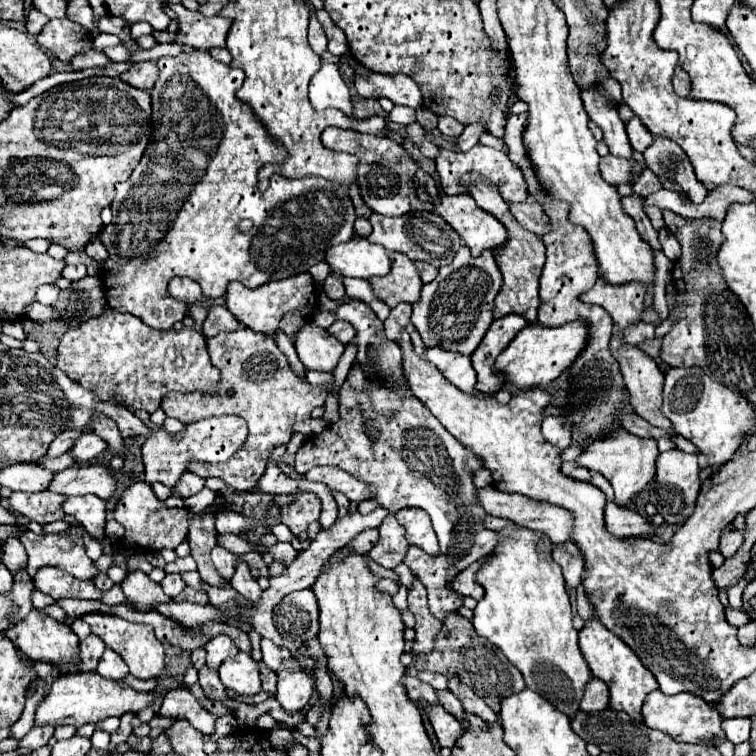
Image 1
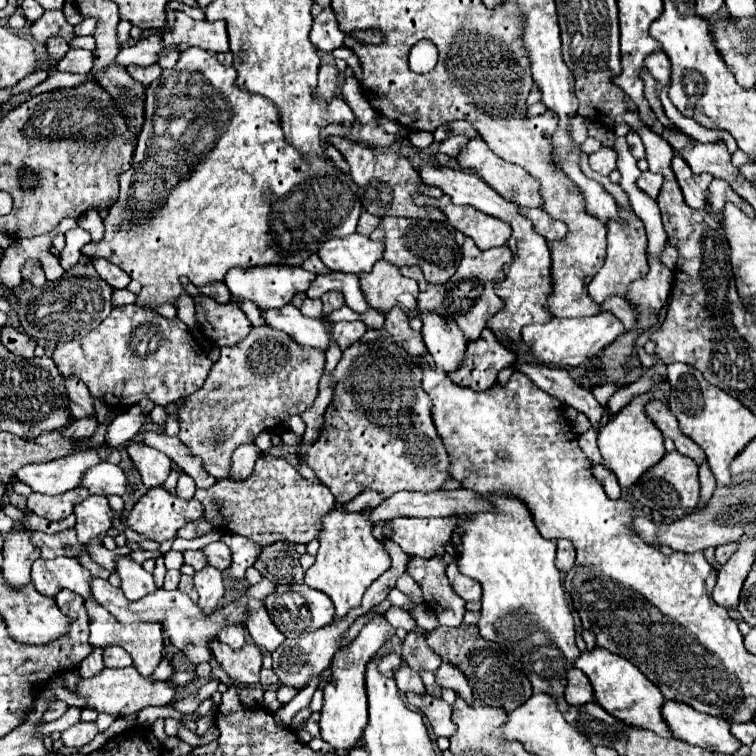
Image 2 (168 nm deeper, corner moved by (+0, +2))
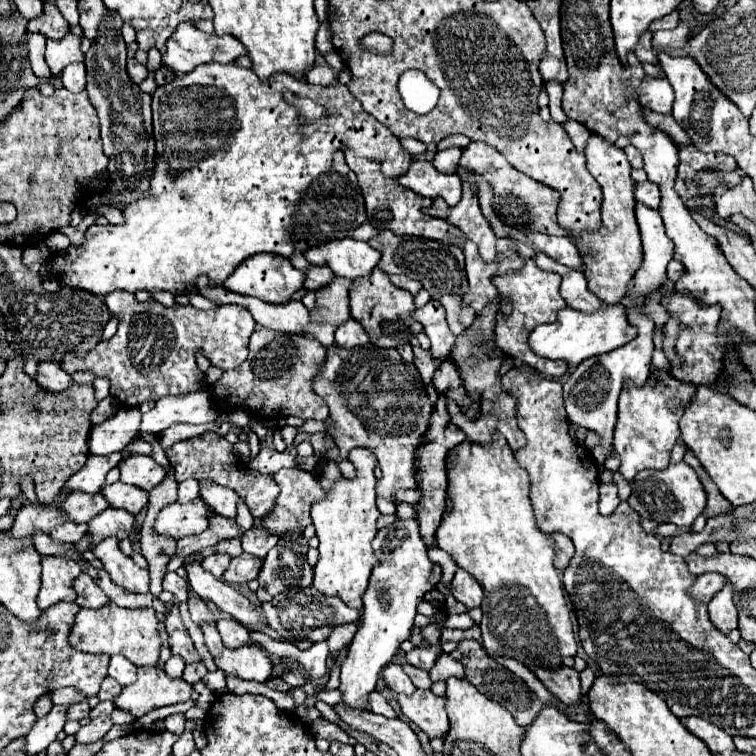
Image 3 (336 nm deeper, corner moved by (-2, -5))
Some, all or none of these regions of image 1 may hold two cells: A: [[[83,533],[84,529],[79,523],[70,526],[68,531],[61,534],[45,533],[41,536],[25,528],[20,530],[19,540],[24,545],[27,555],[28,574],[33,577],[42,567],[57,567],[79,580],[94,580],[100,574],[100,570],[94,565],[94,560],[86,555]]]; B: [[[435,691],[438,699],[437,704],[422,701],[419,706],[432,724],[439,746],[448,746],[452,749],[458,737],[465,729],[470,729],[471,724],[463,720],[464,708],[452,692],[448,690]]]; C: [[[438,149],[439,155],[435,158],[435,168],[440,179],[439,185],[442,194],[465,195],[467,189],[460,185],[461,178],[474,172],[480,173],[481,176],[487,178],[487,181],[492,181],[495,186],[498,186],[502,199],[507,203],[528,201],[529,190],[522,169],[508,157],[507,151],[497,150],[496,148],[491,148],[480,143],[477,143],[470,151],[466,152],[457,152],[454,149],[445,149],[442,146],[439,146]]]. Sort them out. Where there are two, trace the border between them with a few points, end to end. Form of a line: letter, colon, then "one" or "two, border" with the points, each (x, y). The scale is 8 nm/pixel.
A: one
B: two, border (437, 704), (451, 713), (465, 728)
C: one

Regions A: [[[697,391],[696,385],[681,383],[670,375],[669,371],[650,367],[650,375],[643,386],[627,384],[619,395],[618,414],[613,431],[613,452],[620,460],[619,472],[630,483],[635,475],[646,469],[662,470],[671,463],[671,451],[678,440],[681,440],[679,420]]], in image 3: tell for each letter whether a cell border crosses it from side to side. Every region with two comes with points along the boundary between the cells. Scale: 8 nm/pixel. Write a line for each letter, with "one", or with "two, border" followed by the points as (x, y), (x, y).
A: one

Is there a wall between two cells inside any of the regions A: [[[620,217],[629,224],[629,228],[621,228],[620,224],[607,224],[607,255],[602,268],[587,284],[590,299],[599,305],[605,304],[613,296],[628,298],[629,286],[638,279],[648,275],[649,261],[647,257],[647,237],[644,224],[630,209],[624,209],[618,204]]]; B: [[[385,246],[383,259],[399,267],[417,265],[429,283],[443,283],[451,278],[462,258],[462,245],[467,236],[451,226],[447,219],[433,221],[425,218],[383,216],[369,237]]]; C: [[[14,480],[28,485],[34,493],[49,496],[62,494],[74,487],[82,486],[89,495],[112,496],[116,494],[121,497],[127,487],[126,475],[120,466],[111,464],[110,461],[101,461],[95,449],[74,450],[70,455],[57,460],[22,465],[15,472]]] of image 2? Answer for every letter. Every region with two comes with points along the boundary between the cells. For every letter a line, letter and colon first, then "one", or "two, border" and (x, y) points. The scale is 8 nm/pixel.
A: one
B: one
C: two, border (101, 461), (95, 463), (81, 476), (78, 481), (79, 485)

